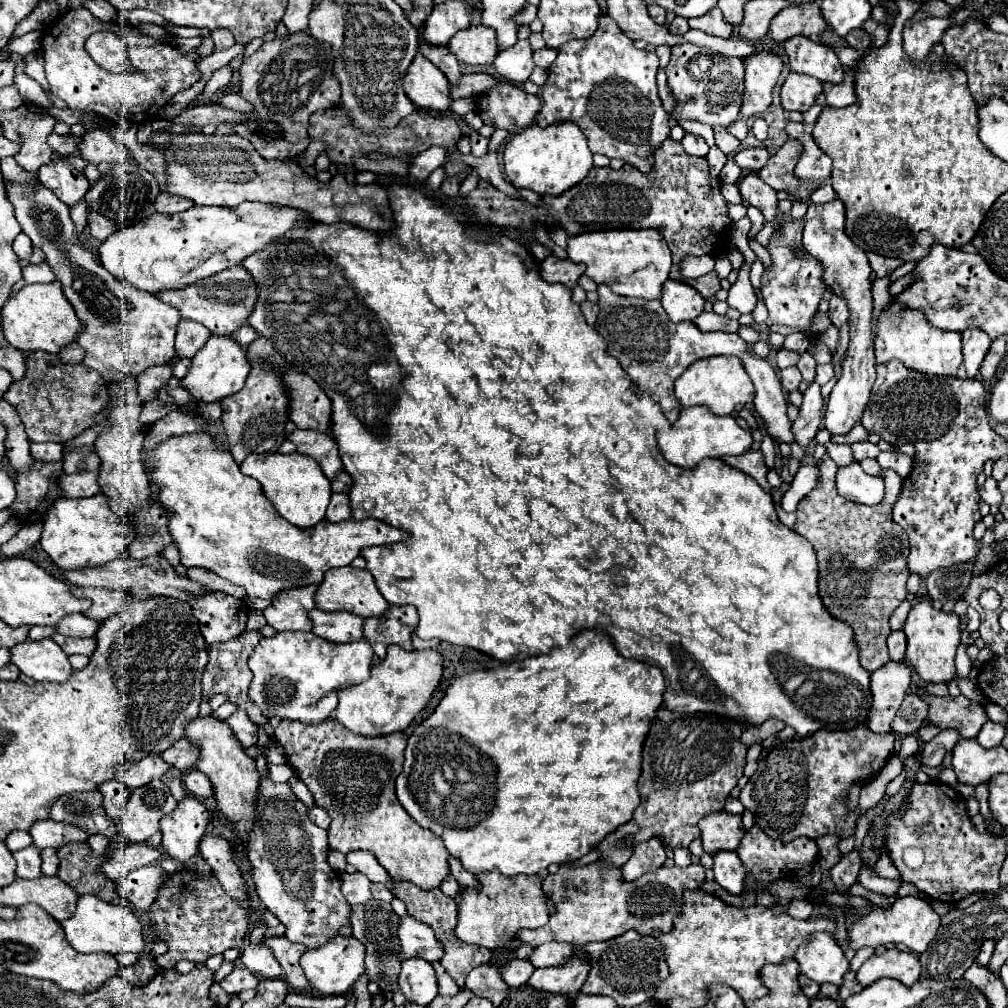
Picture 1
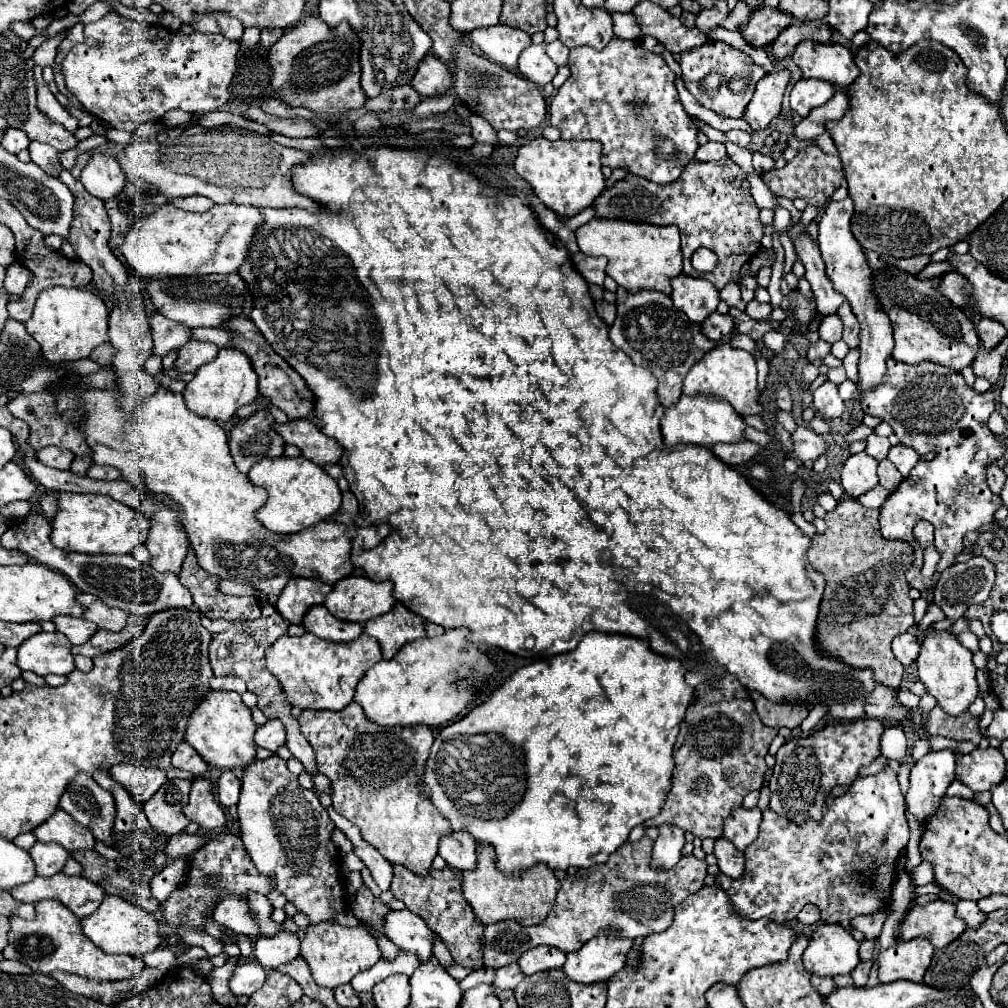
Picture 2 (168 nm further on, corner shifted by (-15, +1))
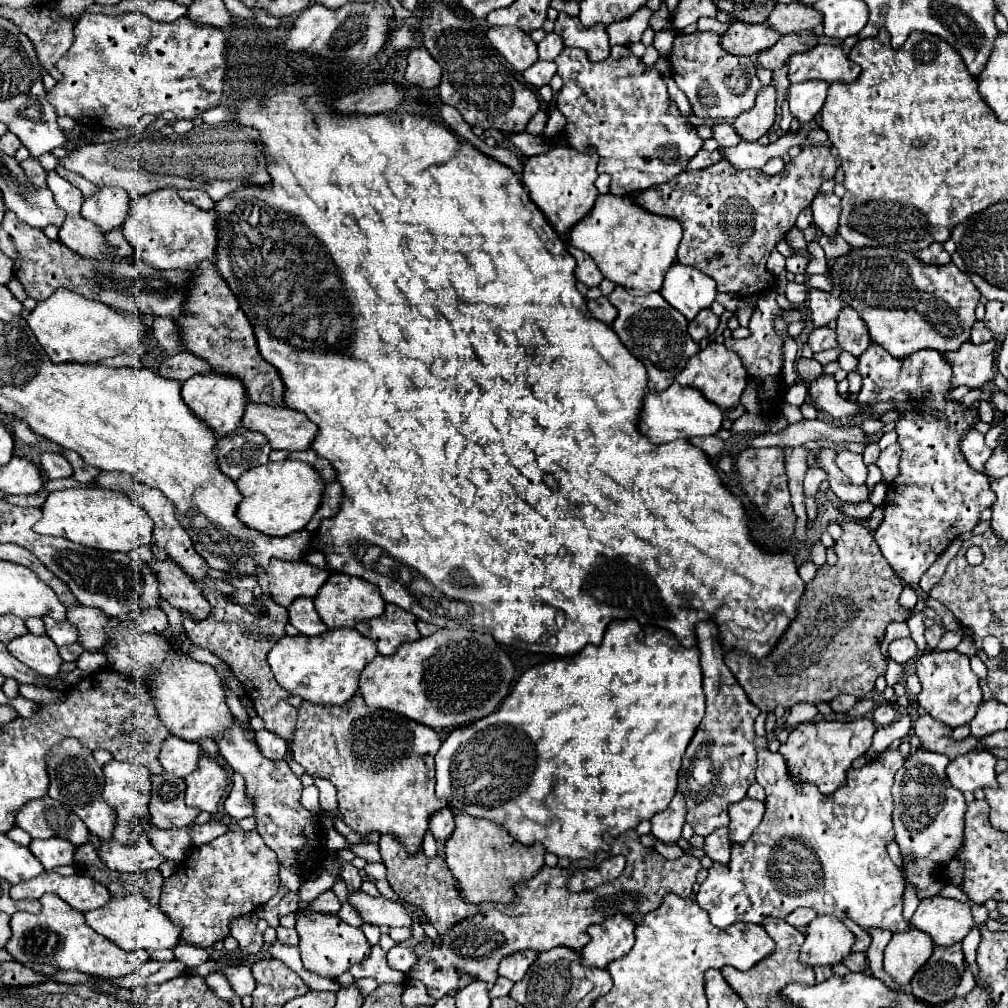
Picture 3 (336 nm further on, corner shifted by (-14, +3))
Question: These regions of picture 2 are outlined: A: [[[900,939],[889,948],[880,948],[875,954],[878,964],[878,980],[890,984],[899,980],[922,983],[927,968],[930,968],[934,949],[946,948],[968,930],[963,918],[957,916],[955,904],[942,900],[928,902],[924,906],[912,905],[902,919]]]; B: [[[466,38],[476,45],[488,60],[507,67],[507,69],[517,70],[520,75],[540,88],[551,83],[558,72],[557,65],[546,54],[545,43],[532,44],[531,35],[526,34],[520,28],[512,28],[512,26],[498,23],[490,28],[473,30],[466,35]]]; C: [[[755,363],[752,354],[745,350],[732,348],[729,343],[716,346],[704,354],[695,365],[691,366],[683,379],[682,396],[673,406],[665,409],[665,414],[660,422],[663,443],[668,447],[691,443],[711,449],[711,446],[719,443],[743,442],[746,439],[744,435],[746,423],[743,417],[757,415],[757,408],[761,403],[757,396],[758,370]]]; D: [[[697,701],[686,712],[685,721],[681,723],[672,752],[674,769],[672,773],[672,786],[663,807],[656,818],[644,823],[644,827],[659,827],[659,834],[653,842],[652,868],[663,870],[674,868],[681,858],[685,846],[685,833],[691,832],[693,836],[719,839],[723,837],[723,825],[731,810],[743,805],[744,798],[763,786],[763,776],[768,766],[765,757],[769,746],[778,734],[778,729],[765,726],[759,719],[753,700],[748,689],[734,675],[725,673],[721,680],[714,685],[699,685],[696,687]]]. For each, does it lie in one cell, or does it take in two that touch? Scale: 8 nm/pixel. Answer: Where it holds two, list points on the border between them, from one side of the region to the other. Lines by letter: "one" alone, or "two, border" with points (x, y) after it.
A: two, border (899, 940), (908, 940), (913, 937), (922, 936), (934, 948)
B: two, border (531, 45), (519, 55), (517, 69)
C: two, border (682, 394), (691, 395), (705, 392), (720, 395), (742, 417)
D: two, border (660, 827), (663, 823), (673, 823), (685, 832)

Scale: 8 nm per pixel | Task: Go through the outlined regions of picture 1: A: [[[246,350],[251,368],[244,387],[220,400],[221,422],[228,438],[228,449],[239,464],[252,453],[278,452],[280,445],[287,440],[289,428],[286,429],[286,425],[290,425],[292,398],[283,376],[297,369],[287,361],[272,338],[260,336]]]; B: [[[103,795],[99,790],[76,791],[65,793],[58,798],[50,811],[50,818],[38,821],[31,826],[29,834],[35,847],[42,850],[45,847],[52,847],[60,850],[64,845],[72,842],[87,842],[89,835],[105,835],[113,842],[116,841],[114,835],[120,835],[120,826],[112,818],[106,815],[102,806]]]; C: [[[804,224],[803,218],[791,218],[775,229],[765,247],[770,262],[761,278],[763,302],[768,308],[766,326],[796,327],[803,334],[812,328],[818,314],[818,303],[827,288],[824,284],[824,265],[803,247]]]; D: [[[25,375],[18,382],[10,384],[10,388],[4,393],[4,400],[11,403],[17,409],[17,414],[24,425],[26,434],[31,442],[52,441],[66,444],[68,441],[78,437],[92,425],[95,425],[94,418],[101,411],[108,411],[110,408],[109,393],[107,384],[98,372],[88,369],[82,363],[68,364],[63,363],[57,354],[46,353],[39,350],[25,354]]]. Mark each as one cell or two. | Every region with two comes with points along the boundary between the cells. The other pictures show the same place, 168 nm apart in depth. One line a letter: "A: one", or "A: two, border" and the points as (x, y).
A: one
B: two, border (49, 818), (78, 826), (88, 835)
C: one
D: one

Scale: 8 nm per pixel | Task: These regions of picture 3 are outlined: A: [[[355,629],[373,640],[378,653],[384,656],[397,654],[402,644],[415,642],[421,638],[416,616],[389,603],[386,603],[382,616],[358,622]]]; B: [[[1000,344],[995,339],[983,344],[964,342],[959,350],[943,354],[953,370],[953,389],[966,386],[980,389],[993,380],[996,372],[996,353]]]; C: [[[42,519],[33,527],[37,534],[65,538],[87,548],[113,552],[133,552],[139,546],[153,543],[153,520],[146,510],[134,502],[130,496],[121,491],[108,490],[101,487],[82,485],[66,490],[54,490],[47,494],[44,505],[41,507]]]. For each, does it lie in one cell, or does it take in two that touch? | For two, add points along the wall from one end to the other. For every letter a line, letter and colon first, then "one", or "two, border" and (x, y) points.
A: one
B: one
C: one

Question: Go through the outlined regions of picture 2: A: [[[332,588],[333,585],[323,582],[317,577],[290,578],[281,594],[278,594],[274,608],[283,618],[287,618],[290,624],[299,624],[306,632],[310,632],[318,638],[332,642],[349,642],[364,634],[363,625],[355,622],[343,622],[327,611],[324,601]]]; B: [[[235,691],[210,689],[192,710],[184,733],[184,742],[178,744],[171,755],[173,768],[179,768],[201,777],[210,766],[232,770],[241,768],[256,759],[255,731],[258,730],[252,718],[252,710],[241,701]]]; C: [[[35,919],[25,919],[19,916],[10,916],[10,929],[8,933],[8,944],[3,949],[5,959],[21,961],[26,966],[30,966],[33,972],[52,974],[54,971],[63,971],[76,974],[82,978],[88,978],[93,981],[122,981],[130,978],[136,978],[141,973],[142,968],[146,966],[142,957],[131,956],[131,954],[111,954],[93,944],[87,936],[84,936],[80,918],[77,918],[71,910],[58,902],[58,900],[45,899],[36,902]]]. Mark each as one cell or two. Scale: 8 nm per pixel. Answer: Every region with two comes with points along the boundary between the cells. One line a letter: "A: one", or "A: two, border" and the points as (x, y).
A: two, border (323, 605), (313, 605), (302, 616), (300, 624)
B: two, border (184, 742), (186, 741), (210, 765)
C: one

